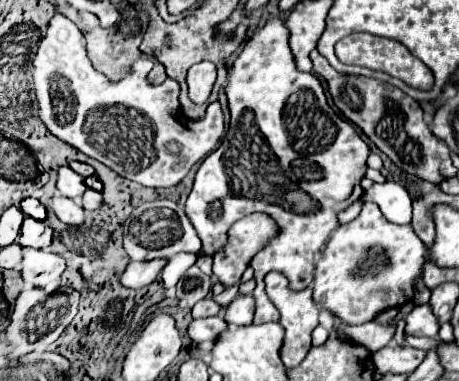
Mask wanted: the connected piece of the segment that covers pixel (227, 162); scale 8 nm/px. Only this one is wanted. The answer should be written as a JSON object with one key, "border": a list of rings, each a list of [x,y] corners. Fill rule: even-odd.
{"border":[[[269,18],[265,26],[245,42],[233,62],[225,94],[231,112],[229,140],[223,140],[197,170],[185,214],[203,242],[203,252],[209,256],[215,248],[225,244],[227,230],[233,222],[255,212],[269,214],[277,222],[279,234],[253,256],[251,266],[257,282],[253,290],[253,322],[279,322],[279,310],[265,294],[265,274],[281,272],[289,280],[291,290],[303,290],[313,282],[315,254],[323,248],[331,230],[337,228],[337,210],[353,204],[363,194],[359,182],[367,170],[365,160],[369,146],[361,140],[357,128],[347,124],[347,120],[329,106],[317,76],[303,74],[295,68],[289,50],[289,32],[281,18]],[[301,92],[313,92],[319,104],[319,116],[309,124],[305,140],[293,140],[283,124],[283,108],[289,96]],[[247,116],[253,122],[247,122]]]}

